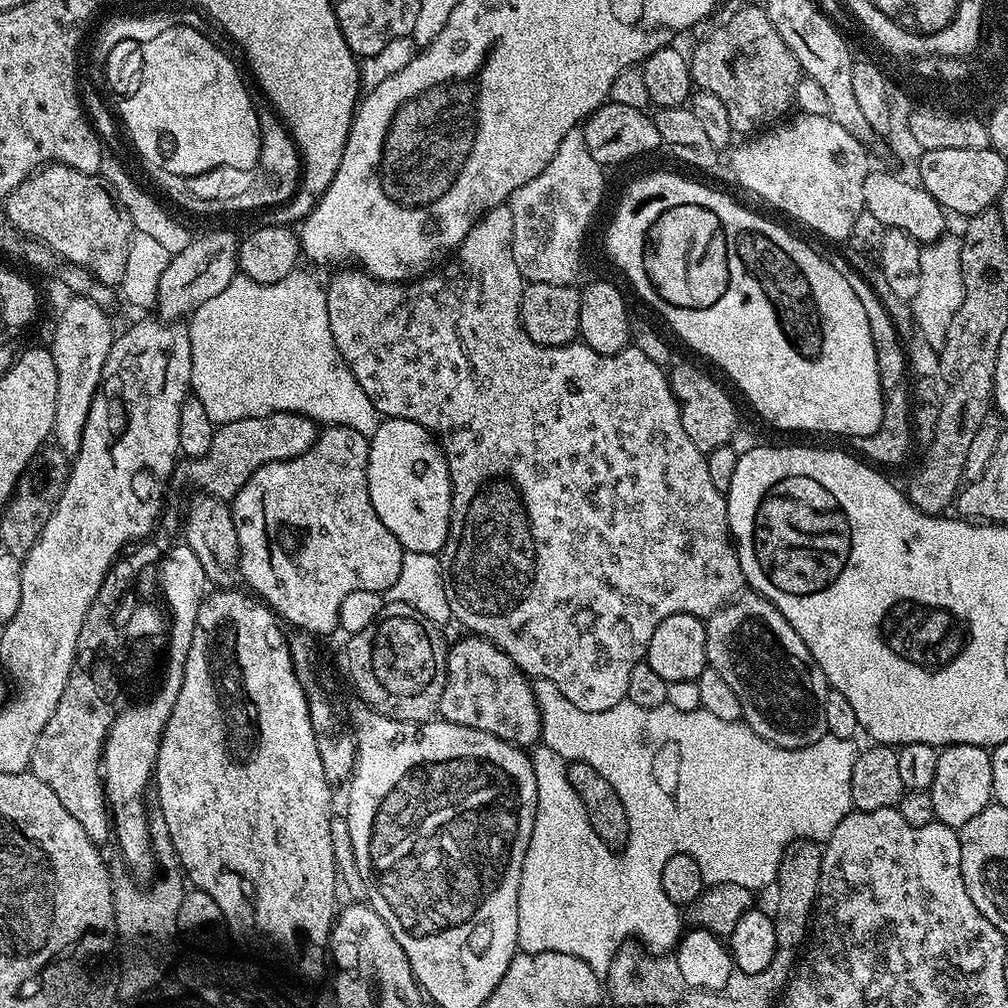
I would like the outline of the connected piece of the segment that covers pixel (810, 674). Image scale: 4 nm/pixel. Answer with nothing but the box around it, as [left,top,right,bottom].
[706,594,830,748]

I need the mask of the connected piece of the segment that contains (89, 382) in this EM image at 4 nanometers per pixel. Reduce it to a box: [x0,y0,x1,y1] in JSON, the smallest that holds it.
[50,299,114,457]

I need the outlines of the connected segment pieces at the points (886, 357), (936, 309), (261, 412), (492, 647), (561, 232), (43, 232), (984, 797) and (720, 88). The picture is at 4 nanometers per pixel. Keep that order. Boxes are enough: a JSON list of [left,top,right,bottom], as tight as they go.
[[835,258,913,466],[910,234,964,350],[188,270,382,438],[438,634,541,746],[507,127,604,284],[3,164,134,286],[930,744,993,830],[690,7,801,134]]

